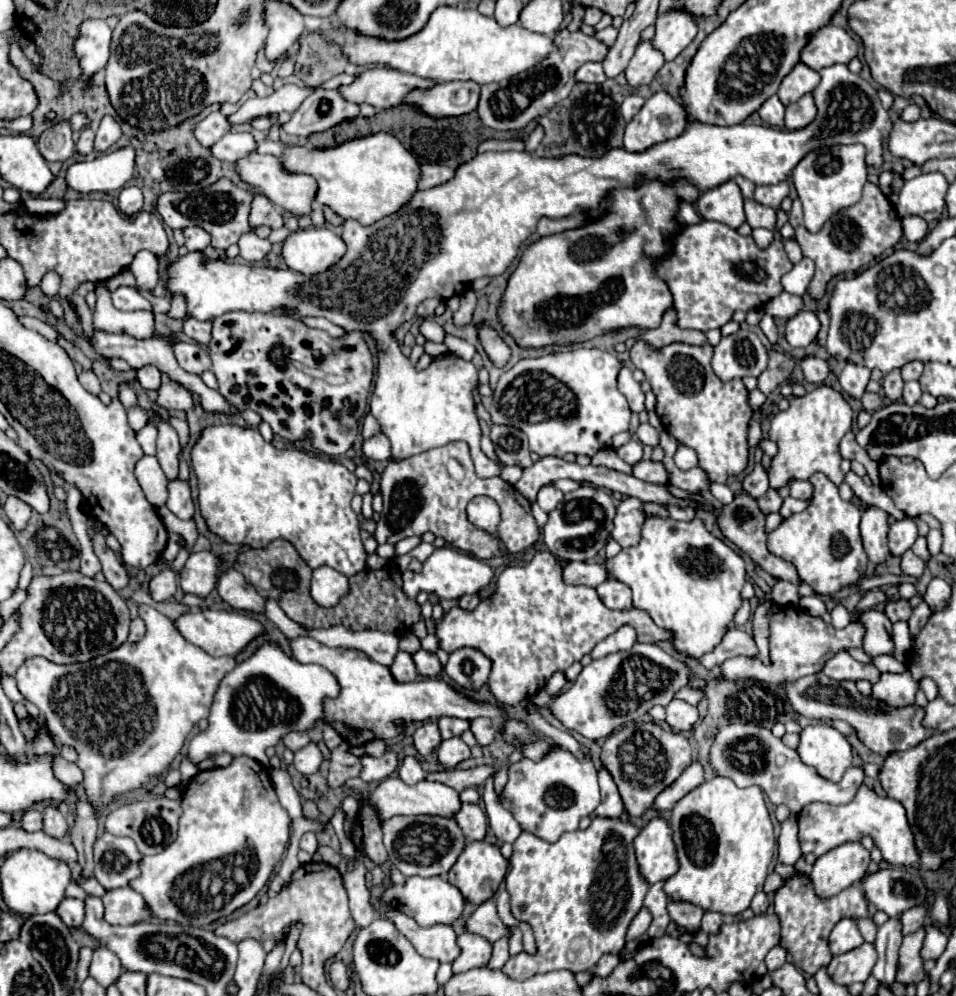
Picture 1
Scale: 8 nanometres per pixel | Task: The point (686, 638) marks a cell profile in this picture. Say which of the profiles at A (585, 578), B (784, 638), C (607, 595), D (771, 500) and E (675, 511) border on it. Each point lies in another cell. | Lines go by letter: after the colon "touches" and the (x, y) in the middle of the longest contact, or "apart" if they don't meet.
A: touches (607, 569)
B: apart
C: touches (628, 586)
D: apart
E: touches (681, 520)

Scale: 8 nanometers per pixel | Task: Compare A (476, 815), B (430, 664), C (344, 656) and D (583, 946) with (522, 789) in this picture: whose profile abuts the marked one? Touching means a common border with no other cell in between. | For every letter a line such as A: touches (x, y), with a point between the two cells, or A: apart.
A: apart
B: apart
C: touches (541, 756)
D: touches (545, 839)

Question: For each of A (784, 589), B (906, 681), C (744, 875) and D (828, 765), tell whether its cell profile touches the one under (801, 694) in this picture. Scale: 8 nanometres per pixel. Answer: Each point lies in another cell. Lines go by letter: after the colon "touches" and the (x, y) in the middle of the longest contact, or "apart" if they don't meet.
A: apart
B: touches (890, 705)
C: apart
D: touches (820, 721)

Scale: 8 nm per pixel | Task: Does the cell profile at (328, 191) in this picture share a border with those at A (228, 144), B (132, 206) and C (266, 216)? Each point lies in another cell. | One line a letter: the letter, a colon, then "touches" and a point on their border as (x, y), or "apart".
A: apart
B: apart
C: apart

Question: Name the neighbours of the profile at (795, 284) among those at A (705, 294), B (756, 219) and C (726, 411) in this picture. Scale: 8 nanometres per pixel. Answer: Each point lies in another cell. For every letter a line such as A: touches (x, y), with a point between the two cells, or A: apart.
A: touches (783, 276)
B: apart
C: apart

